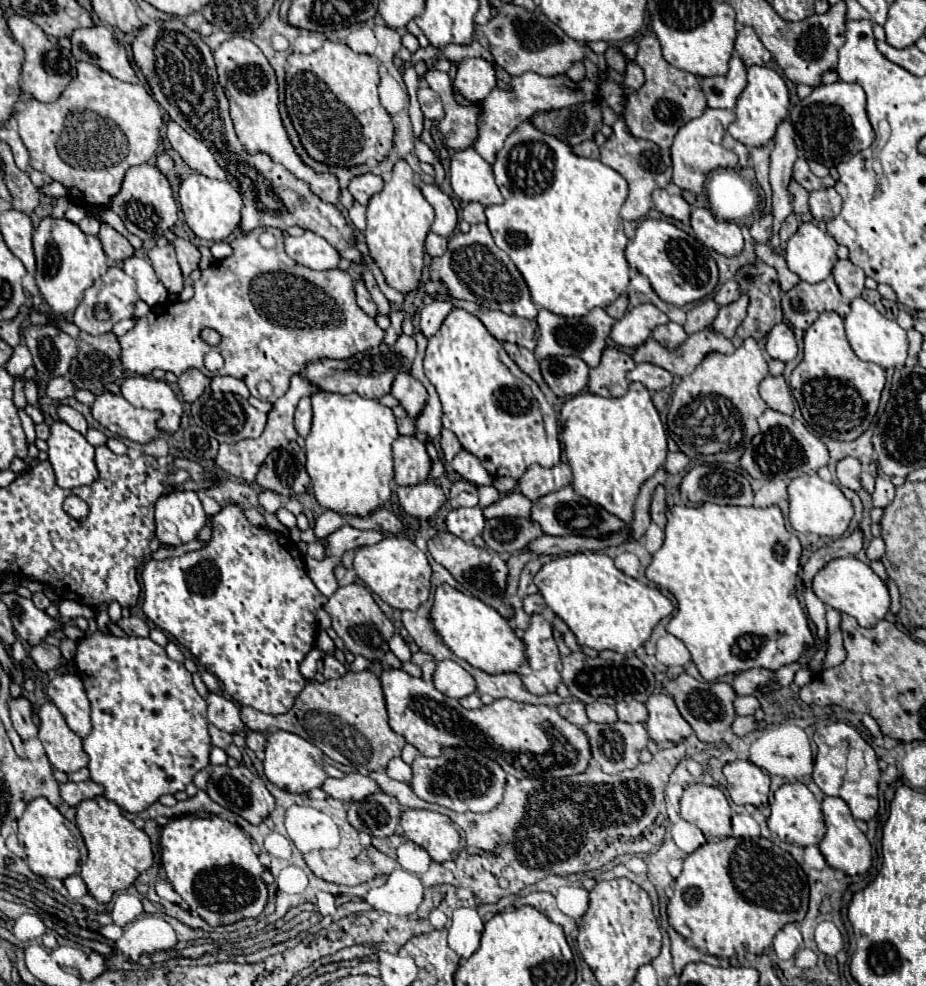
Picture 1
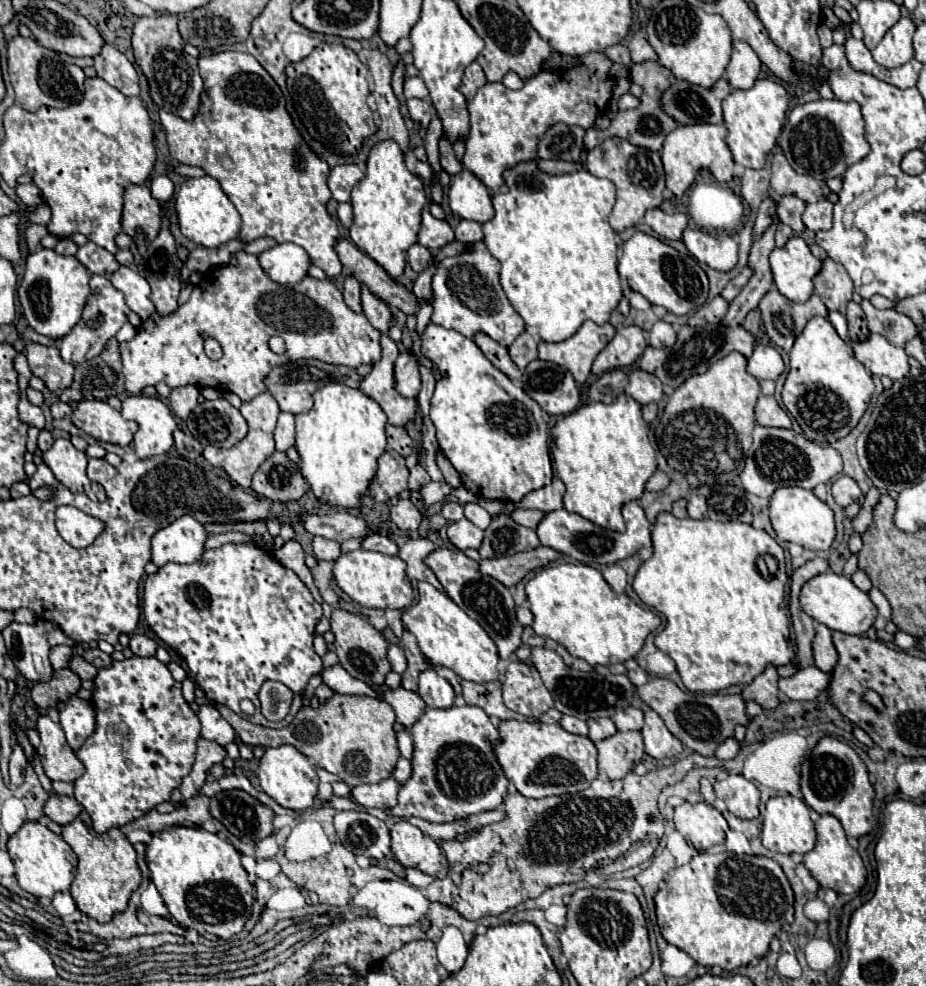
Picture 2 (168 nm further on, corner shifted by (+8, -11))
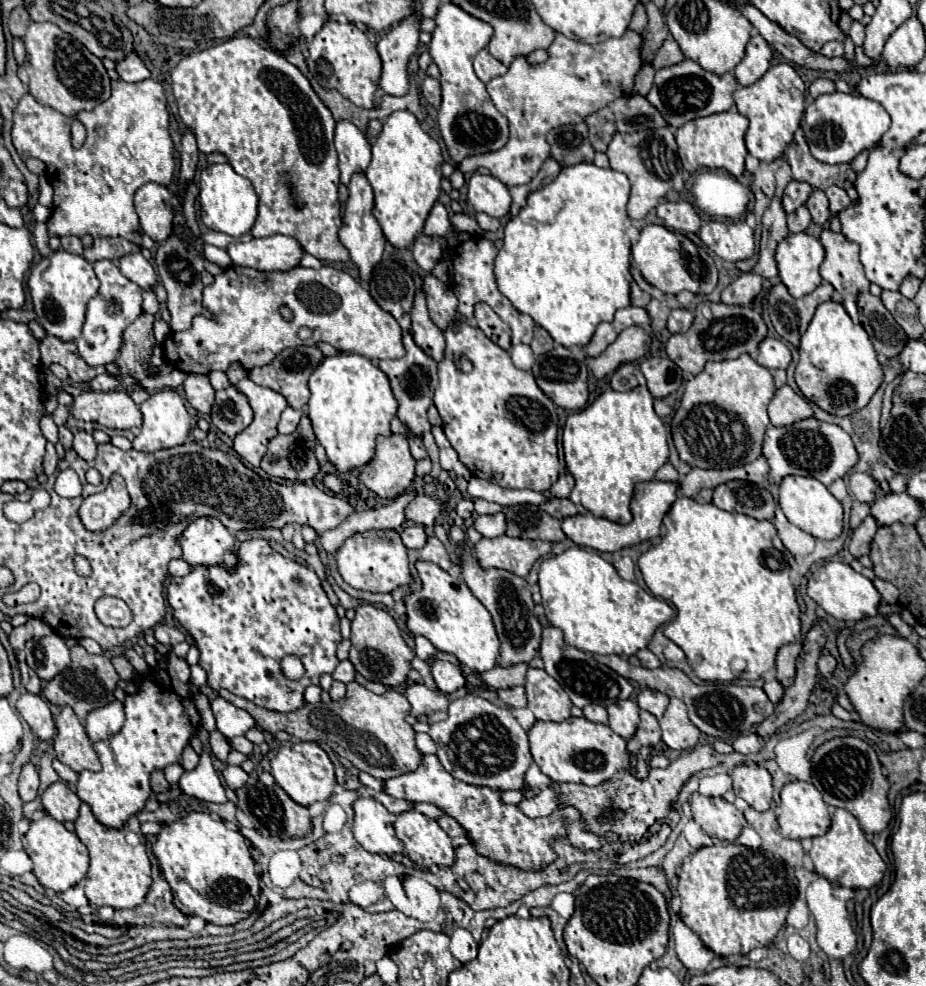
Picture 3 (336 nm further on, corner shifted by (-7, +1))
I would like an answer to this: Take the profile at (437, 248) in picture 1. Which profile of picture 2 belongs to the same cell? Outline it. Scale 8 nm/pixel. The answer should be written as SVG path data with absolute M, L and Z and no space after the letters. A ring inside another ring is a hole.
M413 244L413 246L409 248L407 256L409 256L409 264L411 264L411 268L413 268L415 272L423 272L423 270L427 270L429 266L433 266L433 254L429 252L429 248L425 248L425 246L421 246L421 244Z

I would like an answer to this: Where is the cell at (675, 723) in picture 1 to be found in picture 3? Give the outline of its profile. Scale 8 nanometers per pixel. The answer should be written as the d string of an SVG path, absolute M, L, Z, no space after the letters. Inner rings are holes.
M672 698L664 716L660 718L662 740L674 750L690 750L696 746L700 730L690 722L686 704L678 698Z

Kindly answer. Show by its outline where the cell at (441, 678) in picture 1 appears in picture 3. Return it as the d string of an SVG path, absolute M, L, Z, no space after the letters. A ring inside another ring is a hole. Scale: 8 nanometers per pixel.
M436 660L432 664L432 676L434 676L434 682L436 686L442 690L442 692L456 692L458 688L462 688L466 684L462 672L450 664L450 662L444 662L444 660Z

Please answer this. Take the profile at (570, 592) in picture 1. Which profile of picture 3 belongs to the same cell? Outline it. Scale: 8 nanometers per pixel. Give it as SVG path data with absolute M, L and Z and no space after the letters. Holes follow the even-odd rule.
M572 546L540 564L538 586L552 626L564 632L568 646L592 654L632 656L646 648L656 628L672 618L672 608L638 584L618 576L614 566L592 548Z

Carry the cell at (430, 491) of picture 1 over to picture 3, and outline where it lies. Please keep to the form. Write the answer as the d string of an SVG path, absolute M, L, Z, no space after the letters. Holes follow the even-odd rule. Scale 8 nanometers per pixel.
M418 494L404 510L406 520L414 522L414 524L422 524L422 526L432 526L434 520L438 516L442 516L446 512L448 504L446 502L438 502L426 494Z

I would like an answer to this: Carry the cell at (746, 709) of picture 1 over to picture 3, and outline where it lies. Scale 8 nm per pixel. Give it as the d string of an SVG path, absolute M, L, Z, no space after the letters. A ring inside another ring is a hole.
M772 678L772 680L766 680L766 682L764 682L764 692L768 694L768 698L770 698L774 704L778 704L778 702L782 700L782 696L784 696L784 686L782 686L776 678Z

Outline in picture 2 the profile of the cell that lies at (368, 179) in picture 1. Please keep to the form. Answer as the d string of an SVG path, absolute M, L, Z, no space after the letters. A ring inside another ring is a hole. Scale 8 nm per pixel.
M345 164L331 170L327 184L337 202L351 202L351 190L363 178L365 178L365 172L359 166Z

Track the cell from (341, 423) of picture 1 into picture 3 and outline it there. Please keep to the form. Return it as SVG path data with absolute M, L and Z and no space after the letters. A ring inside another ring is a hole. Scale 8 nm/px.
M338 352L334 356L324 356L318 368L310 374L310 402L308 402L308 418L312 420L318 442L324 446L328 460L336 466L338 472L348 472L350 468L364 466L376 448L376 436L390 436L390 420L396 414L396 398L392 396L388 376L366 356L354 352Z

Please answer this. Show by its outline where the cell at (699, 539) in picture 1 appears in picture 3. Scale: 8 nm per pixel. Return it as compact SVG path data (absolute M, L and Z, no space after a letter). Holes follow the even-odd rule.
M680 496L664 516L662 542L640 556L638 566L650 592L672 602L676 608L676 618L666 624L664 634L684 650L688 664L700 680L758 680L764 672L774 668L780 646L800 642L800 606L790 570L772 572L764 564L764 552L768 550L784 552L772 522L754 520L746 514L730 514L714 504L698 504L692 498Z

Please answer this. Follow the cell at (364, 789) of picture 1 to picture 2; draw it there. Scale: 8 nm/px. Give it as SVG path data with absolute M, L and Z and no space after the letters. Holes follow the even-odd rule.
M387 778L379 784L363 784L351 788L351 800L365 808L393 808L397 804L399 784L393 778Z

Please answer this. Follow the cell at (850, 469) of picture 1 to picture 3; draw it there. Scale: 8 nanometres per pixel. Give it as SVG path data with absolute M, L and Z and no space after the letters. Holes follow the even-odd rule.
M854 472L850 476L850 492L852 496L858 500L858 502L866 502L866 504L872 504L876 500L876 490L878 490L878 484L876 480L870 476L870 474L864 474L864 472Z

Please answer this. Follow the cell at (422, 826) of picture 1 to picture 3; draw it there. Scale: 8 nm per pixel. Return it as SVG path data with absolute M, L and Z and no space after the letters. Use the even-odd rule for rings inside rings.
M408 810L398 814L396 836L404 842L406 856L422 870L428 870L432 864L436 866L452 866L454 864L454 848L450 836L438 826L436 820Z

